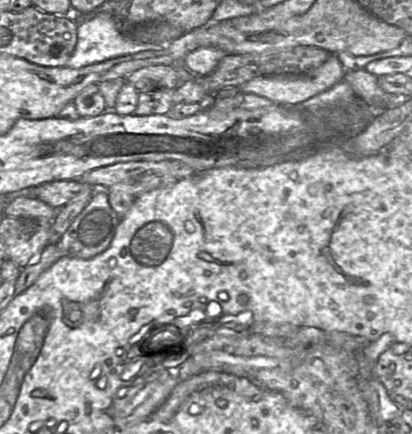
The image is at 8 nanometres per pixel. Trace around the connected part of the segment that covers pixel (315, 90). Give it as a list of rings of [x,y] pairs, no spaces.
[[[335,54],[306,75],[261,76],[241,84],[242,93],[255,94],[282,106],[296,106],[344,80],[346,70]]]

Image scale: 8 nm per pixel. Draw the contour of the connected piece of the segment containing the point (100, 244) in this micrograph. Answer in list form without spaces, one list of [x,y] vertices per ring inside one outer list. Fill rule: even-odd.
[[[96,189],[91,200],[63,234],[58,244],[62,256],[90,259],[102,253],[109,247],[119,220],[119,216],[110,206],[106,191]]]

